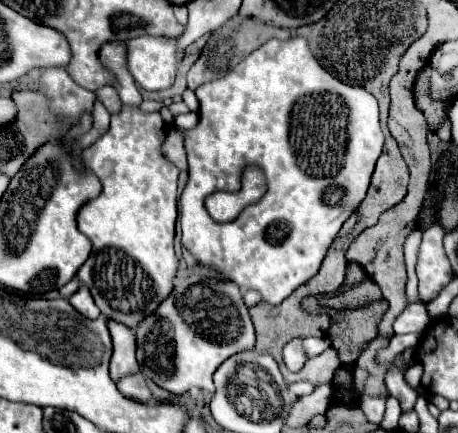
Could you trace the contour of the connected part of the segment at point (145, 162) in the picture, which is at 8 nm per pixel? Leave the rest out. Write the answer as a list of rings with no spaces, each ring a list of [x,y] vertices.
[[[122,105],[120,113],[110,117],[108,131],[102,133],[100,139],[96,139],[78,161],[74,161],[76,169],[94,173],[102,183],[100,195],[86,201],[78,211],[78,229],[92,241],[92,253],[78,271],[78,279],[90,289],[104,317],[122,321],[128,327],[136,327],[146,315],[156,311],[160,301],[170,295],[172,279],[176,277],[178,267],[178,259],[174,255],[174,235],[178,217],[176,201],[180,169],[164,157],[164,141],[166,123],[160,113],[144,113],[136,105]]]

